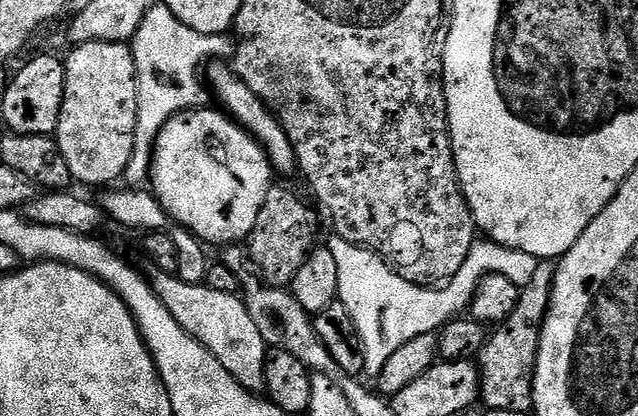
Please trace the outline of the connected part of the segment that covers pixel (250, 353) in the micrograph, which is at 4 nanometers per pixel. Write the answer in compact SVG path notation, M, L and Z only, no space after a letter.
M151 262L146 266L146 281L152 286L156 298L160 298L164 306L168 306L168 314L172 314L172 318L176 318L176 322L180 322L180 326L184 326L184 330L188 330L188 334L196 338L196 342L203 344L214 355L216 362L224 366L226 373L237 384L255 394L265 393L264 370L268 349L256 322L252 322L252 314L248 314L245 299L232 292L212 290L204 282L182 282L178 276L163 272Z

